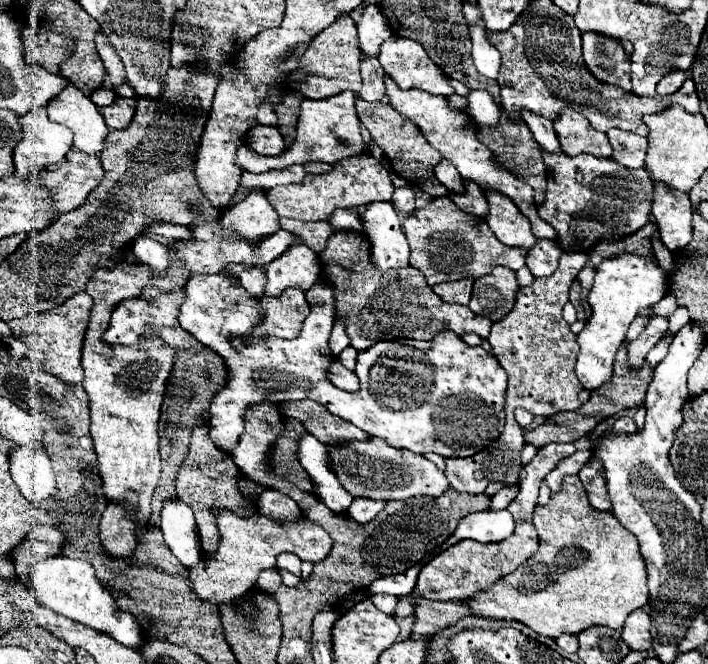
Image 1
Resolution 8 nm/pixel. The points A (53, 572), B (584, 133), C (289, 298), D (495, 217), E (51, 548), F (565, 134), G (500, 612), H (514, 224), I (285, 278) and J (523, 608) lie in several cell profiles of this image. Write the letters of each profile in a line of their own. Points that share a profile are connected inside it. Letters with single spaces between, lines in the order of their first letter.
A
B F
C
D H
E
G J
I

